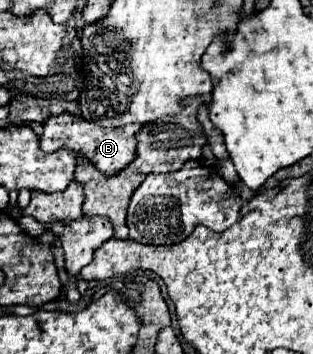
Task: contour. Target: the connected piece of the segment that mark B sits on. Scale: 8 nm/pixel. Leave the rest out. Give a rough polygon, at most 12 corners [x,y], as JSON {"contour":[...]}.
{"contour":[[70,114],[44,122],[42,150],[74,150],[104,176],[136,158],[142,126],[102,128]]}

